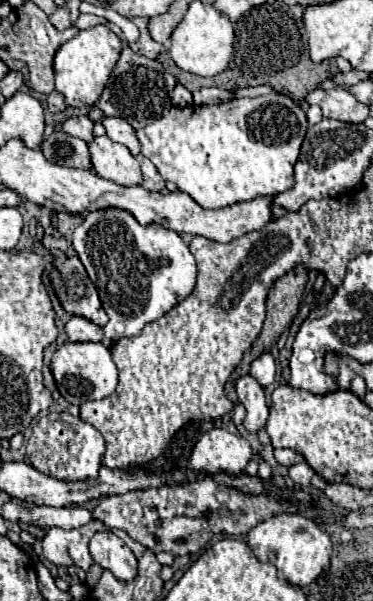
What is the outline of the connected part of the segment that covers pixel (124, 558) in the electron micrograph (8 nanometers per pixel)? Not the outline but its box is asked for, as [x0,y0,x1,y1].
[90,530,138,582]

